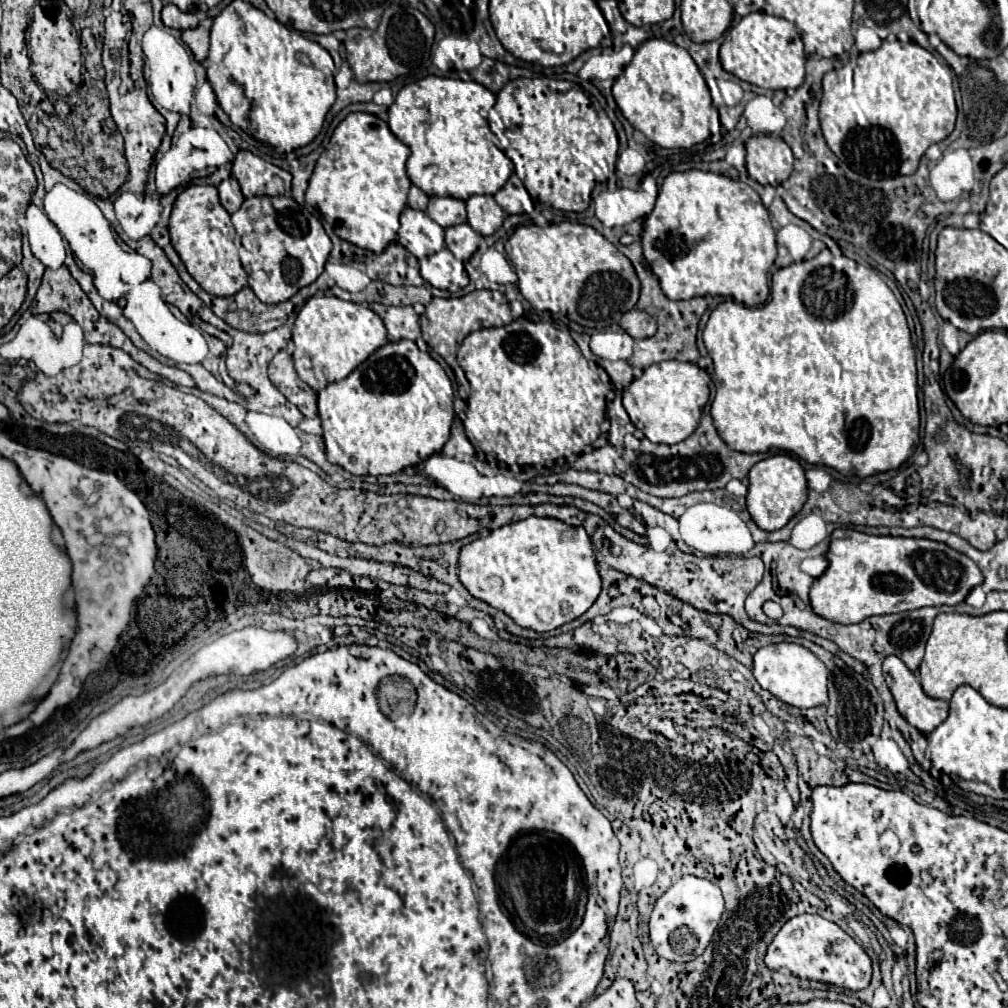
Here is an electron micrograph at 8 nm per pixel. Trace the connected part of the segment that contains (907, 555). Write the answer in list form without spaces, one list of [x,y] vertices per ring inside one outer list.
[[[836,528],[824,556],[828,568],[812,584],[810,608],[814,614],[840,624],[924,606],[956,606],[974,586],[984,582],[980,568],[966,554],[926,538],[870,536],[852,528]]]

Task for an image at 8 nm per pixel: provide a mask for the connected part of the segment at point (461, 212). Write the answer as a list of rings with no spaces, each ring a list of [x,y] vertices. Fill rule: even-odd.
[[[432,196],[428,202],[428,216],[438,222],[442,228],[464,224],[466,222],[466,206],[458,198],[442,198]]]

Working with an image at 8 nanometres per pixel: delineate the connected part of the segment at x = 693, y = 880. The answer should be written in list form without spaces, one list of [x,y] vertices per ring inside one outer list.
[[[682,876],[654,904],[648,924],[650,942],[662,958],[676,964],[690,962],[698,958],[712,940],[722,912],[724,912],[724,898],[716,884],[696,876]]]

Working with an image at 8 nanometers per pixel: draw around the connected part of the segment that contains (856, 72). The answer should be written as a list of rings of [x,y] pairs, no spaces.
[[[884,40],[878,50],[860,53],[858,58],[849,61],[842,68],[832,70],[832,72],[824,75],[822,93],[822,100],[820,100],[820,126],[822,126],[822,134],[826,138],[828,148],[836,154],[836,158],[840,162],[848,164],[854,172],[858,172],[862,176],[868,176],[872,180],[914,174],[916,168],[918,168],[920,158],[926,152],[926,148],[930,144],[936,144],[936,142],[944,140],[954,130],[954,122],[956,122],[956,102],[954,102],[954,90],[952,90],[952,70],[943,59],[938,58],[932,52],[928,52],[928,50],[924,50],[922,46],[918,46],[914,42],[902,44],[900,40]]]

